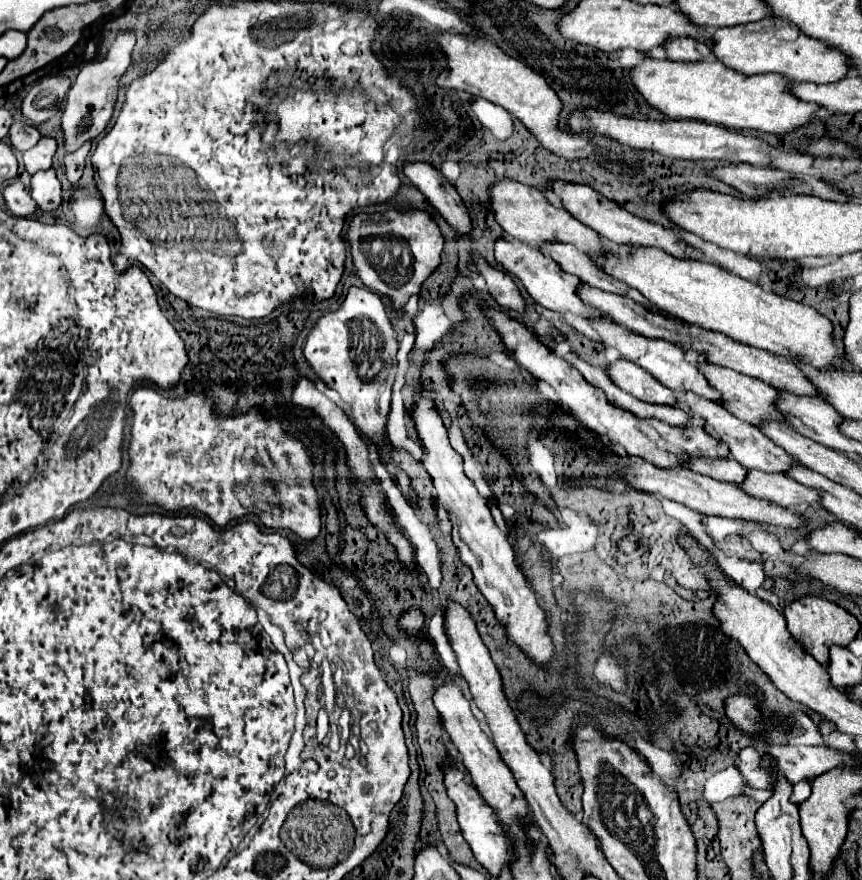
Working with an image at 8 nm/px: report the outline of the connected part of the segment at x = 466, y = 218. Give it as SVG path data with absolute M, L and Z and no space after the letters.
M405 164L405 176L427 196L445 222L457 230L459 236L471 236L471 216L457 194L455 186L429 164Z

